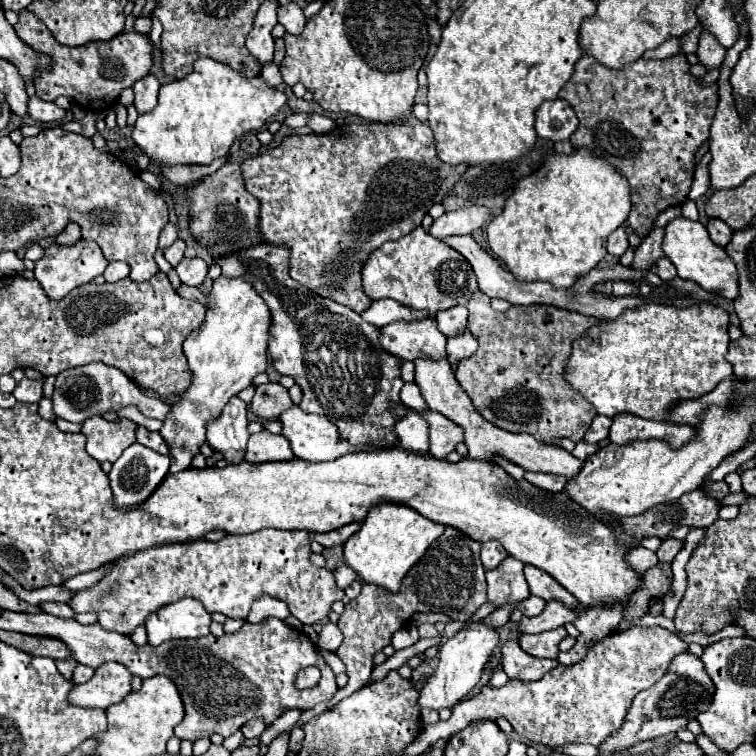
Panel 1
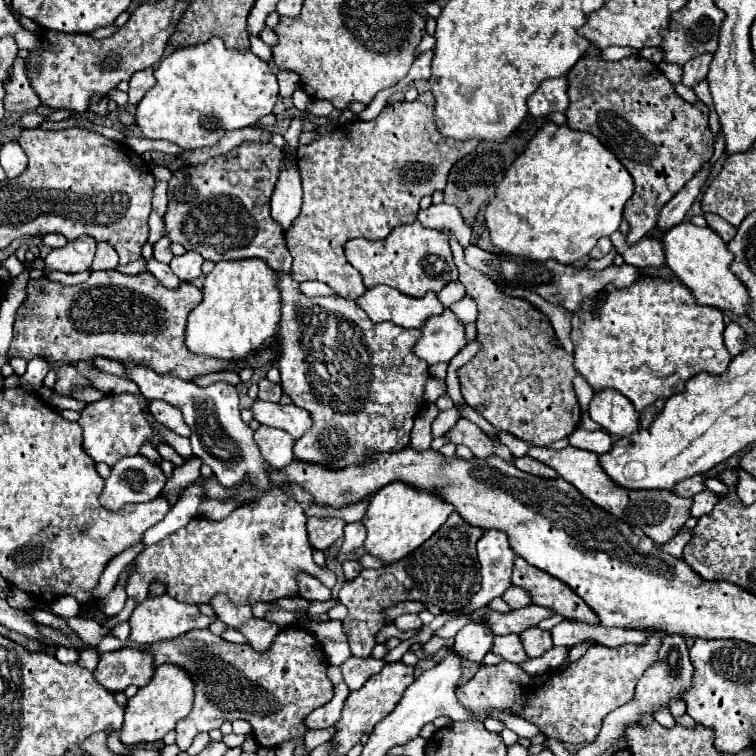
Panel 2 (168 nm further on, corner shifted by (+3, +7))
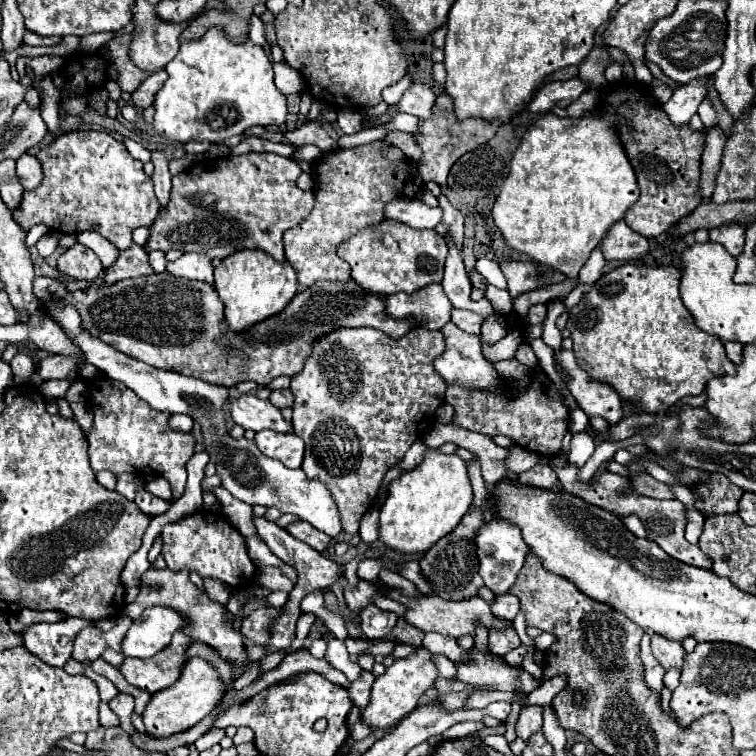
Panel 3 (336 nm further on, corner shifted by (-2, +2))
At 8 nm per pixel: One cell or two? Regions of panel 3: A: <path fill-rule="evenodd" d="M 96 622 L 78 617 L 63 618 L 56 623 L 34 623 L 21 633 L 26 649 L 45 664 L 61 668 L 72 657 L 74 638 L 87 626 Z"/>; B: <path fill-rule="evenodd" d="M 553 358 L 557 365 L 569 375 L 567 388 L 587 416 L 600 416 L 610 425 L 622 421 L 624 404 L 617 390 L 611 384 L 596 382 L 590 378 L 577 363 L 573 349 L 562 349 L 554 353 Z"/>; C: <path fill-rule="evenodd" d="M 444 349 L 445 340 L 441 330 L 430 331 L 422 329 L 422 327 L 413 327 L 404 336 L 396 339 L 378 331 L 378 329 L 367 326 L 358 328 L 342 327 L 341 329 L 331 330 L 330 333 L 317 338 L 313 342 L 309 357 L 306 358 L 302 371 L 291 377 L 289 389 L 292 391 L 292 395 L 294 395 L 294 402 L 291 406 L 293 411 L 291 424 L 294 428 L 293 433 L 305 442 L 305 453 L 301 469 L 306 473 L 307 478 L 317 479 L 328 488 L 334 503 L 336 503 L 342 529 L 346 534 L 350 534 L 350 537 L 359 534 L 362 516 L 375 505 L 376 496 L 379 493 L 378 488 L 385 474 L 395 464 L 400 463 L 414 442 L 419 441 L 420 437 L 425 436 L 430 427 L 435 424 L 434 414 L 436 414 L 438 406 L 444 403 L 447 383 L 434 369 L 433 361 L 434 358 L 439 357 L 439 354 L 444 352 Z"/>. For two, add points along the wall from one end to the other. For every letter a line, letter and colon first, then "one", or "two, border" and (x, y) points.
A: one
B: one
C: one

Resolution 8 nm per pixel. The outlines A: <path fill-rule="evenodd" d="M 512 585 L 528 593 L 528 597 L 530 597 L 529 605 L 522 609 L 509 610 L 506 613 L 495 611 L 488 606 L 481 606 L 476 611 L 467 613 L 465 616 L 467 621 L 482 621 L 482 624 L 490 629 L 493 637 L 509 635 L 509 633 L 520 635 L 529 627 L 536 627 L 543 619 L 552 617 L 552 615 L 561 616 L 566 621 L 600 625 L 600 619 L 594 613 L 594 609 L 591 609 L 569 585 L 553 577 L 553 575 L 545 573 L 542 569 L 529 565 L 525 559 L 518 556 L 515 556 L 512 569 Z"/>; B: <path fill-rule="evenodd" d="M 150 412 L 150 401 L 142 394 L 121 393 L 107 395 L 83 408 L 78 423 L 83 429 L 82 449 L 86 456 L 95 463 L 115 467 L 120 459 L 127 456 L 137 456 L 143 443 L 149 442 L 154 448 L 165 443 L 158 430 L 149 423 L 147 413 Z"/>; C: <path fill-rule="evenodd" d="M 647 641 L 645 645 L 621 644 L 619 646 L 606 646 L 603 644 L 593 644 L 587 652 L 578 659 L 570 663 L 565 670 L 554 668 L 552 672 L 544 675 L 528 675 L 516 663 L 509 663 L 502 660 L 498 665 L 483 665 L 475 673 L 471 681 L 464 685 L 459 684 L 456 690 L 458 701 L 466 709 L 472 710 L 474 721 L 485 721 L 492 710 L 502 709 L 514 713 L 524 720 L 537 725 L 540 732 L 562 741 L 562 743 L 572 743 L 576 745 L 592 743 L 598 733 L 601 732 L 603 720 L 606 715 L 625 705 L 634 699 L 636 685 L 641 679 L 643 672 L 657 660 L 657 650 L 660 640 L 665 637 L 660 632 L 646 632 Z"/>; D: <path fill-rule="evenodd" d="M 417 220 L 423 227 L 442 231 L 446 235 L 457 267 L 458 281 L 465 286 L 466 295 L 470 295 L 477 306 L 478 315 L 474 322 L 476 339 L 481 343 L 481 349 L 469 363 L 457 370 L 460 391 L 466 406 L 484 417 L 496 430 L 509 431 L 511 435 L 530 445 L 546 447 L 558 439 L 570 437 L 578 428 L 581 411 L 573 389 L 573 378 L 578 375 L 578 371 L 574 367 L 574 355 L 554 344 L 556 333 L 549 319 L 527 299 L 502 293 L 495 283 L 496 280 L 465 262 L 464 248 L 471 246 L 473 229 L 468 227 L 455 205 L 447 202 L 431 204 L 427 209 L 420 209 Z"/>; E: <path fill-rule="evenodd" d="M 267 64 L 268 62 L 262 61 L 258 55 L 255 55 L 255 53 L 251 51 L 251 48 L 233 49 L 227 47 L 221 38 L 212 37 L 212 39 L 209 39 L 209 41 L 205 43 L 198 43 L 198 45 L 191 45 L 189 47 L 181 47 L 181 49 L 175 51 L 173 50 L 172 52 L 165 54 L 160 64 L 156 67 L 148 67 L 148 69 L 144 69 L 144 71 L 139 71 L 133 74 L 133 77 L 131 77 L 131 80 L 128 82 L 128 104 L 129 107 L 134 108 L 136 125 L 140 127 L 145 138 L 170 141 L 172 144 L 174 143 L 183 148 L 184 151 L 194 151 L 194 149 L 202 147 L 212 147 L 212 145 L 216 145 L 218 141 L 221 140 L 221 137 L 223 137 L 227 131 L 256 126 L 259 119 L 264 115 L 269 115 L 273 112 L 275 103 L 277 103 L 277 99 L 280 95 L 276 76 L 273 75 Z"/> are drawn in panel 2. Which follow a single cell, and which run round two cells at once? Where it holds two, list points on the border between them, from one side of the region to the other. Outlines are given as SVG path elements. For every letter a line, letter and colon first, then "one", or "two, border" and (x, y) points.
A: two, border (530, 604), (538, 604), (541, 607), (548, 608), (554, 614)
B: one
C: one
D: two, border (441, 230), (447, 228), (464, 247)
E: two, border (155, 67), (153, 69), (154, 84), (134, 108)

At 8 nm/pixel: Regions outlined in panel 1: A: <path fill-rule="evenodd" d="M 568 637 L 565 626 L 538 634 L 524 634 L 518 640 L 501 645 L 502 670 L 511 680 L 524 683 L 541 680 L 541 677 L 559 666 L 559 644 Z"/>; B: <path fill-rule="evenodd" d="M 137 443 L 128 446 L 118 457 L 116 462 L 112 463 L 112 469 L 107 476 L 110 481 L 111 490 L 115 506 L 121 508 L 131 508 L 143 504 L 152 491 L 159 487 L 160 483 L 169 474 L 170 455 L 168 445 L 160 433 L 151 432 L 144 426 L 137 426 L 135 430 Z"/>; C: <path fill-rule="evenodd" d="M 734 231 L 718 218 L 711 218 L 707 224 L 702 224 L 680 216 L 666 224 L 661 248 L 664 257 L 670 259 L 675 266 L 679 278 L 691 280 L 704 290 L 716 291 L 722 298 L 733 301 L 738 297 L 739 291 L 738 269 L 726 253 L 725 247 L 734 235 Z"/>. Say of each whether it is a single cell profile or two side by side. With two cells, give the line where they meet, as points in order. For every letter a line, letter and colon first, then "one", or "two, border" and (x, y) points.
A: two, border (517, 640), (519, 645), (531, 655), (557, 659)
B: two, border (137, 443), (139, 442), (168, 455)
C: two, border (705, 224), (709, 237), (724, 247)

